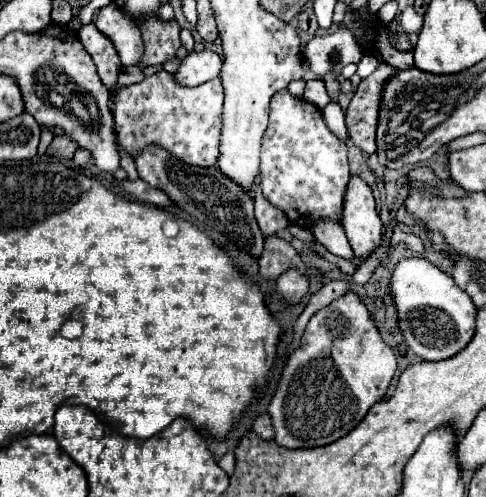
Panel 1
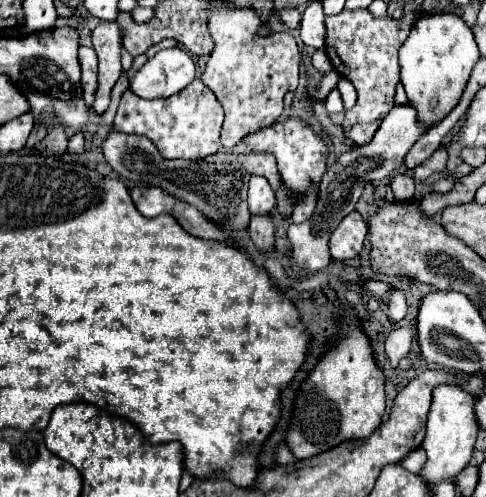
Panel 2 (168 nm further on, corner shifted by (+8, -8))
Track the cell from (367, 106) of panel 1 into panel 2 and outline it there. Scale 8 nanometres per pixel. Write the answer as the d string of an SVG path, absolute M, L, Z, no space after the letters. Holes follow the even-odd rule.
M344 8L340 14L328 16L324 20L326 52L330 56L330 62L334 70L340 72L344 78L348 78L358 92L356 106L344 112L344 122L342 122L344 134L356 146L366 144L374 136L376 128L380 126L380 120L394 106L394 90L396 90L396 84L400 82L398 50L420 16L426 16L422 8L410 14L404 14L398 20L388 16L374 18L368 12L368 8L356 8L356 10Z

